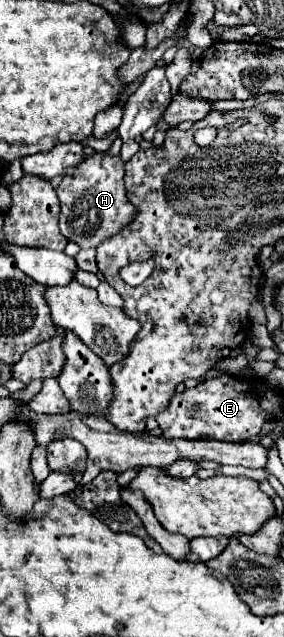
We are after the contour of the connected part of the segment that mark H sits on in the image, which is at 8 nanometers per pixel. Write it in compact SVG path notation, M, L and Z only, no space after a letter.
M95 152L77 166L75 174L65 176L65 182L61 180L57 188L57 196L61 200L59 228L67 240L77 242L81 248L95 248L99 242L117 234L135 216L135 208L125 196L123 174L125 170L119 156Z

